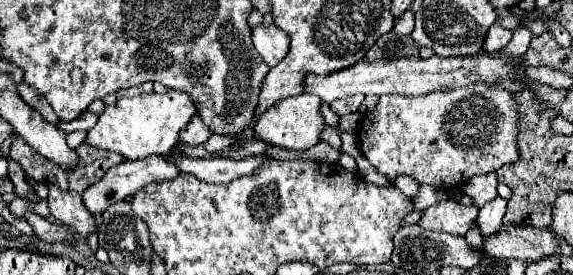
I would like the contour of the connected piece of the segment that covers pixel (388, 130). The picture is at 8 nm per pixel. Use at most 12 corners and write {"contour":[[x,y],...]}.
{"contour":[[500,85],[382,95],[360,127],[388,181],[460,187],[518,161]]}

